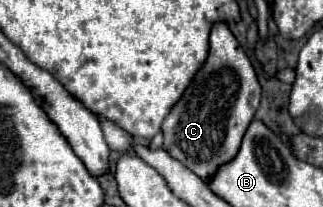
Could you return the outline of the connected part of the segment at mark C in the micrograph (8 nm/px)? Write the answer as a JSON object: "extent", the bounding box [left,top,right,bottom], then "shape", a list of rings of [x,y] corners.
{"extent":[163,23,261,181],"shape":[[[215,23],[209,35],[209,55],[181,99],[163,121],[163,149],[207,181],[221,163],[237,155],[245,129],[261,101],[261,85],[255,69],[225,23]]]}

